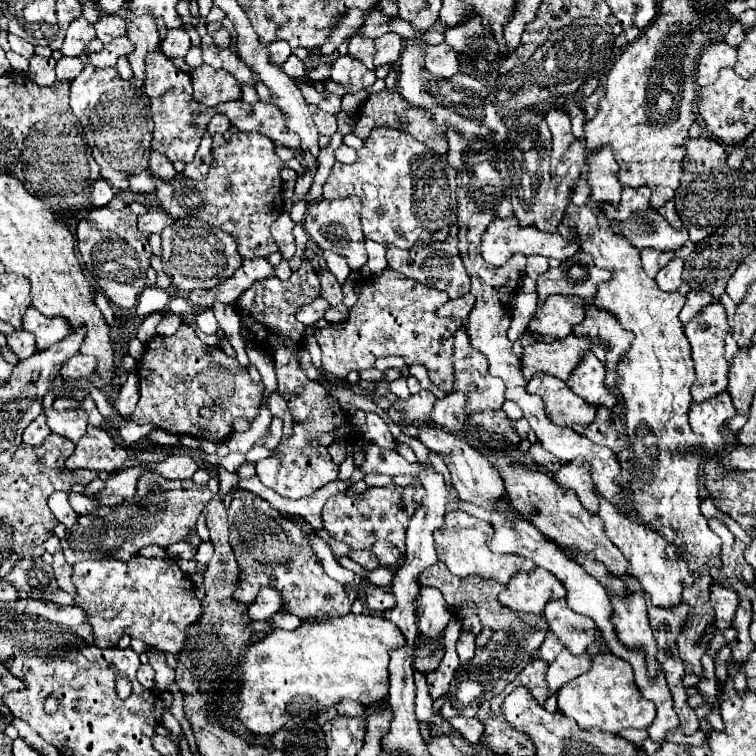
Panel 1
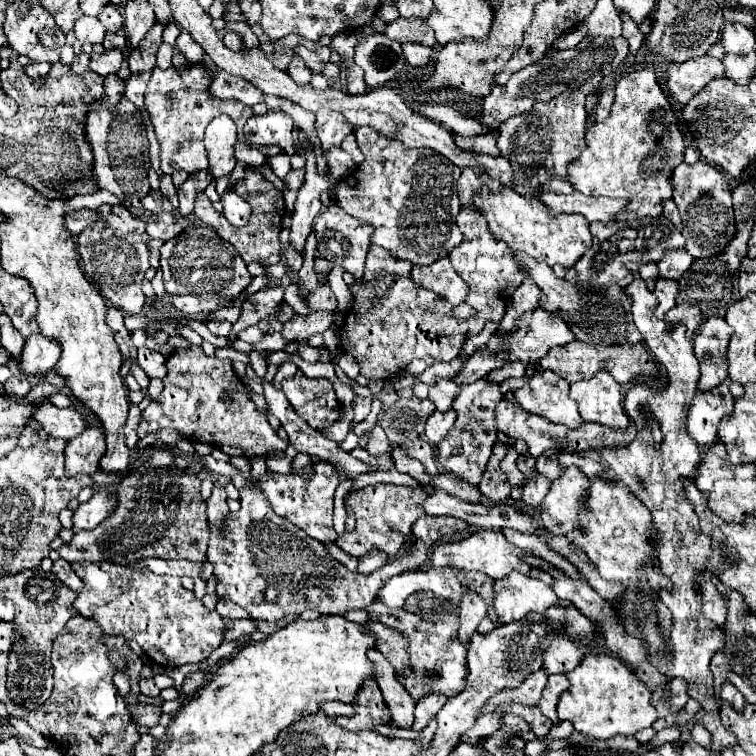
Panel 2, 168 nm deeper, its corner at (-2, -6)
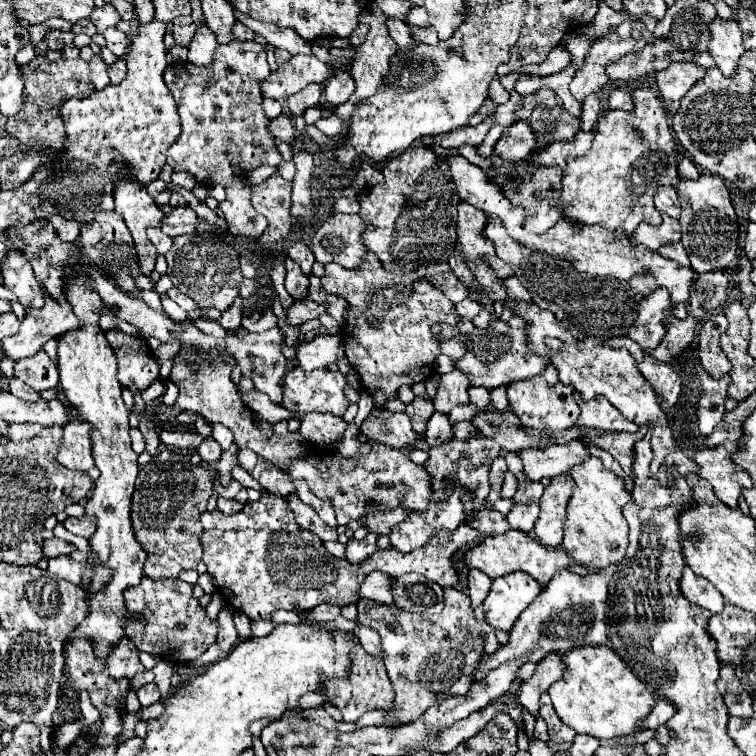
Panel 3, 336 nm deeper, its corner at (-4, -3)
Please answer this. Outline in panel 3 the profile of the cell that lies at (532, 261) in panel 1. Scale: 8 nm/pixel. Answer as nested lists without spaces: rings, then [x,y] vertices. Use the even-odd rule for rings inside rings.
[[[457,368],[445,376],[441,376],[441,384],[437,390],[437,396],[433,400],[437,412],[449,412],[457,404],[469,402],[469,396],[465,396],[465,390],[469,388],[467,376],[463,372],[457,372]]]

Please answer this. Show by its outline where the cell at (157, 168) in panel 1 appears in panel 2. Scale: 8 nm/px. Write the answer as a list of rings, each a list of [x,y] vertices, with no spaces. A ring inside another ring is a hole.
[[[171,175],[160,176],[160,189],[159,191],[167,196],[172,206],[177,209],[179,207],[179,201],[177,196],[177,189],[175,188]]]

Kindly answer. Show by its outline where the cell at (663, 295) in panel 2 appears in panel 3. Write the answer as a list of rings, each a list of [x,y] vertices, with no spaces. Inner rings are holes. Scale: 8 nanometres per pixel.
[[[663,288],[655,290],[653,294],[645,296],[637,304],[639,318],[629,328],[627,336],[635,340],[643,350],[653,350],[659,346],[661,338],[665,336],[665,324],[663,324],[663,308],[667,306],[667,294]]]

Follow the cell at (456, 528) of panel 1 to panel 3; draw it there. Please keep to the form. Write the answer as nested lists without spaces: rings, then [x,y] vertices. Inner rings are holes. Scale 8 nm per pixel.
[[[509,530],[505,534],[487,536],[481,544],[471,548],[463,556],[463,564],[467,568],[477,568],[477,570],[485,572],[489,578],[499,578],[503,574],[509,574],[509,572],[515,572],[515,570],[523,570],[523,572],[529,572],[541,586],[546,586],[554,574],[559,572],[561,568],[577,572],[579,576],[587,574],[587,568],[575,564],[567,556],[567,552],[563,552],[561,548],[546,548],[536,539],[532,539],[527,532],[521,532],[521,530]],[[553,560],[557,560],[557,562],[553,564]]]

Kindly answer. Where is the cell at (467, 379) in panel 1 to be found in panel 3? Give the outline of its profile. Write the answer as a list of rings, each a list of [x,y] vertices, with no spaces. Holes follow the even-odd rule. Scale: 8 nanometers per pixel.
[[[457,422],[453,426],[453,438],[447,444],[433,446],[429,450],[429,460],[425,462],[425,468],[431,474],[431,482],[433,482],[433,500],[429,502],[429,508],[423,512],[411,512],[407,520],[391,528],[389,540],[393,548],[397,548],[399,552],[411,552],[423,546],[439,528],[455,530],[461,522],[465,522],[463,506],[459,500],[461,490],[475,492],[477,504],[481,504],[487,498],[487,492],[491,488],[487,474],[499,450],[501,450],[499,444],[495,444],[495,440],[491,438],[479,436],[479,432],[475,432],[475,426],[471,422]]]

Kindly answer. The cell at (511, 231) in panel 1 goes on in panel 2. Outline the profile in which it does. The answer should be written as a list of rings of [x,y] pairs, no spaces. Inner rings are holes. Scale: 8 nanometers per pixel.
[[[483,185],[473,205],[485,215],[495,239],[505,241],[511,251],[527,253],[535,261],[543,261],[551,267],[555,263],[563,267],[573,267],[593,243],[589,221],[583,215],[563,213],[557,217],[549,217],[545,207],[541,207],[537,199],[527,199],[511,187],[501,187],[501,193],[491,193],[489,187]]]

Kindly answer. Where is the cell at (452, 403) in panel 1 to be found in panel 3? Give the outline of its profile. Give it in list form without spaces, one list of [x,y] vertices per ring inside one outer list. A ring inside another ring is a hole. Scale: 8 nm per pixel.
[[[435,412],[431,416],[431,420],[427,422],[427,430],[425,430],[425,440],[429,446],[441,444],[445,440],[449,440],[453,436],[453,426],[449,422],[449,416],[443,412]]]

